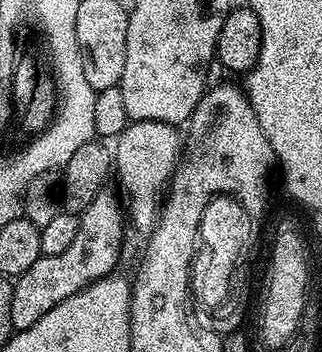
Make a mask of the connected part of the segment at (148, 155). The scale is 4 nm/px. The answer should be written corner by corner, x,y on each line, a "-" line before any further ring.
137,120
129,123
121,136
115,137
114,172
117,177
120,175
120,184
124,187
123,195
126,197
126,212
131,227
133,224
136,228
148,230
156,222
162,193
167,189
182,155
182,136
176,132
179,131
170,124

